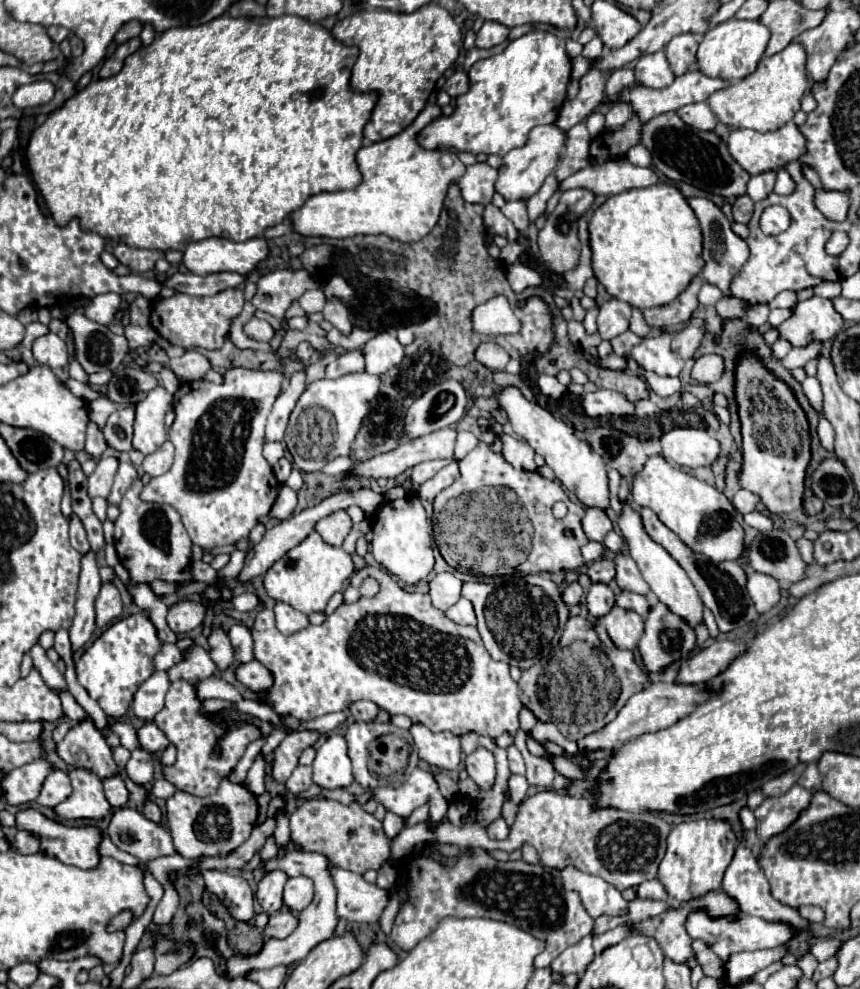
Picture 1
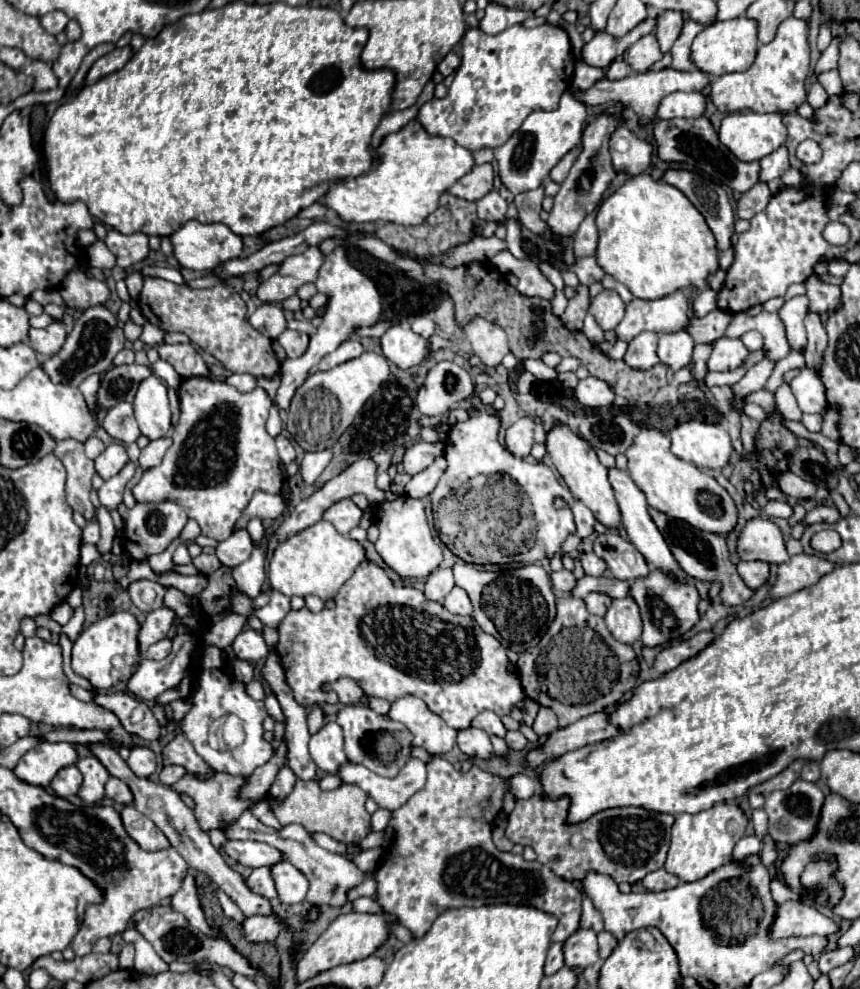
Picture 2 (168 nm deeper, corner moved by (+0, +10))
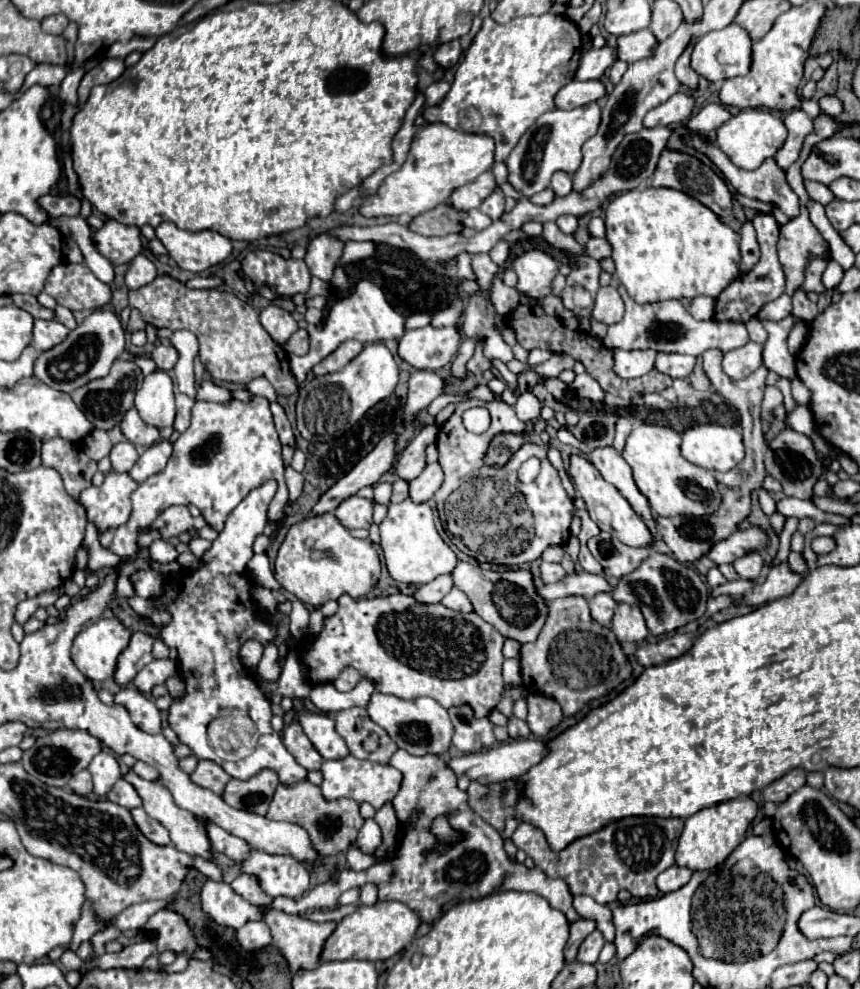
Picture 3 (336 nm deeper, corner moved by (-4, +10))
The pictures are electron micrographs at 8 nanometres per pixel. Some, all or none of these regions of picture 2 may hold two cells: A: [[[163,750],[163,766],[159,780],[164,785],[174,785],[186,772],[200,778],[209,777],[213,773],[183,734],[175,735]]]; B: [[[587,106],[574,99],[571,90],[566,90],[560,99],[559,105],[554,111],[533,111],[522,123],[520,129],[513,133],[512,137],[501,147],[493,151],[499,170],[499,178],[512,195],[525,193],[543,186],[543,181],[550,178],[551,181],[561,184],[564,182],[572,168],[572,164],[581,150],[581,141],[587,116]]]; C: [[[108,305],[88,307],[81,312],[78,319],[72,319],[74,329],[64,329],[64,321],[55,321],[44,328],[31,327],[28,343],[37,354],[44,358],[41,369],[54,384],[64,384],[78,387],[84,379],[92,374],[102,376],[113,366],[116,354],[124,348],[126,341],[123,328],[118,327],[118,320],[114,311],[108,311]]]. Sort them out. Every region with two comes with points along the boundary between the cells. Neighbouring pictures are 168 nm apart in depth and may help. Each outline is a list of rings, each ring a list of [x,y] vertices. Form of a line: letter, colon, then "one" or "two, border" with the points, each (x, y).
A: two, border (163, 766), (168, 763), (180, 764), (187, 771)
B: two, border (580, 146), (572, 148), (549, 171), (549, 177)
C: two, border (68, 329), (61, 347), (50, 356), (44, 358)

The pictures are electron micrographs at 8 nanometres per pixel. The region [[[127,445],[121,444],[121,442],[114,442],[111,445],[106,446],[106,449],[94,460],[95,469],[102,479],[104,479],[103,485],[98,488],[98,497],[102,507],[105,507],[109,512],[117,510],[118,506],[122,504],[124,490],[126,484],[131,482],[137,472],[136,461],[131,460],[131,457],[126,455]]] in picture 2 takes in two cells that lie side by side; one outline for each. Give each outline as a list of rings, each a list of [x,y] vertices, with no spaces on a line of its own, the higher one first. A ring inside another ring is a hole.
[[[114,442],[106,446],[106,449],[94,460],[95,469],[102,479],[111,479],[118,475],[122,468],[130,462],[131,457],[126,455],[127,445]]]
[[[130,460],[118,475],[111,479],[105,479],[103,485],[98,488],[98,497],[102,507],[109,512],[117,510],[122,504],[126,484],[131,482],[137,472],[136,461]]]

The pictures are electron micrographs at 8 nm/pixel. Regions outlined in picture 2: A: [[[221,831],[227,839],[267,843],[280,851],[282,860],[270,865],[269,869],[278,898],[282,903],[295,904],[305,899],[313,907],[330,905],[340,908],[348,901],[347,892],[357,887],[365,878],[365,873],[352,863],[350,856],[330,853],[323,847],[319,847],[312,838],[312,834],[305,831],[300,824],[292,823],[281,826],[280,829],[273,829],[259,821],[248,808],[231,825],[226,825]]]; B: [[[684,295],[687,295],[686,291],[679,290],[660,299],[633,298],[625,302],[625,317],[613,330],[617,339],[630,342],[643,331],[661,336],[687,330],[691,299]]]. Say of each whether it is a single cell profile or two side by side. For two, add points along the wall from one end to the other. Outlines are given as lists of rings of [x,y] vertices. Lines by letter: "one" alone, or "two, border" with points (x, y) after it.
A: two, border (282, 860), (291, 862), (307, 879), (308, 888), (305, 898)
B: one

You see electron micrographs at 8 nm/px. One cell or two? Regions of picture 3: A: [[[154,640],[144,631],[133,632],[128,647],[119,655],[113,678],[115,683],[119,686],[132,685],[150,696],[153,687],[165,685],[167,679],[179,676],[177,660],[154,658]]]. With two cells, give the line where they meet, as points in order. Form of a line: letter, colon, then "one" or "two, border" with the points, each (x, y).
A: two, border (154, 659), (133, 676), (132, 684)

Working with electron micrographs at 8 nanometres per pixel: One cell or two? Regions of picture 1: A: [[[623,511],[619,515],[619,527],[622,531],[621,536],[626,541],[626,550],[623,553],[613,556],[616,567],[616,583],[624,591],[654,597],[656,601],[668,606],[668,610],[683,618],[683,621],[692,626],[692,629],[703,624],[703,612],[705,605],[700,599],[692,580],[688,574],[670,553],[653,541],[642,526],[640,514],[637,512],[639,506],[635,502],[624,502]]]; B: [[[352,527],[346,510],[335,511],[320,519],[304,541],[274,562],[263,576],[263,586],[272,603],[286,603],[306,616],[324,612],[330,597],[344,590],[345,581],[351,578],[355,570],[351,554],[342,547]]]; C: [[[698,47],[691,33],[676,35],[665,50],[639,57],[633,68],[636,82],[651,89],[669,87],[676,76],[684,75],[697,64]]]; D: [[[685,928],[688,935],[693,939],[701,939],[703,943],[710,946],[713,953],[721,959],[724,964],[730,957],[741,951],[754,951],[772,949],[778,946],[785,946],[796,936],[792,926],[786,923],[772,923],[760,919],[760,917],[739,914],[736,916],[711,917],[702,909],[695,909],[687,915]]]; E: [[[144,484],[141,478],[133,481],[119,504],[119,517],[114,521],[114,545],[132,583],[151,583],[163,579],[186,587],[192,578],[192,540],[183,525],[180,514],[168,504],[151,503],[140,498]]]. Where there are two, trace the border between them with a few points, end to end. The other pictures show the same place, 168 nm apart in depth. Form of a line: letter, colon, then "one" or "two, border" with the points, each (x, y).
A: two, border (625, 551), (637, 564), (639, 573), (652, 594)
B: two, border (315, 529), (326, 542), (333, 546), (341, 547)
C: two, border (665, 50), (664, 55), (668, 66), (676, 75)
D: one
E: one

